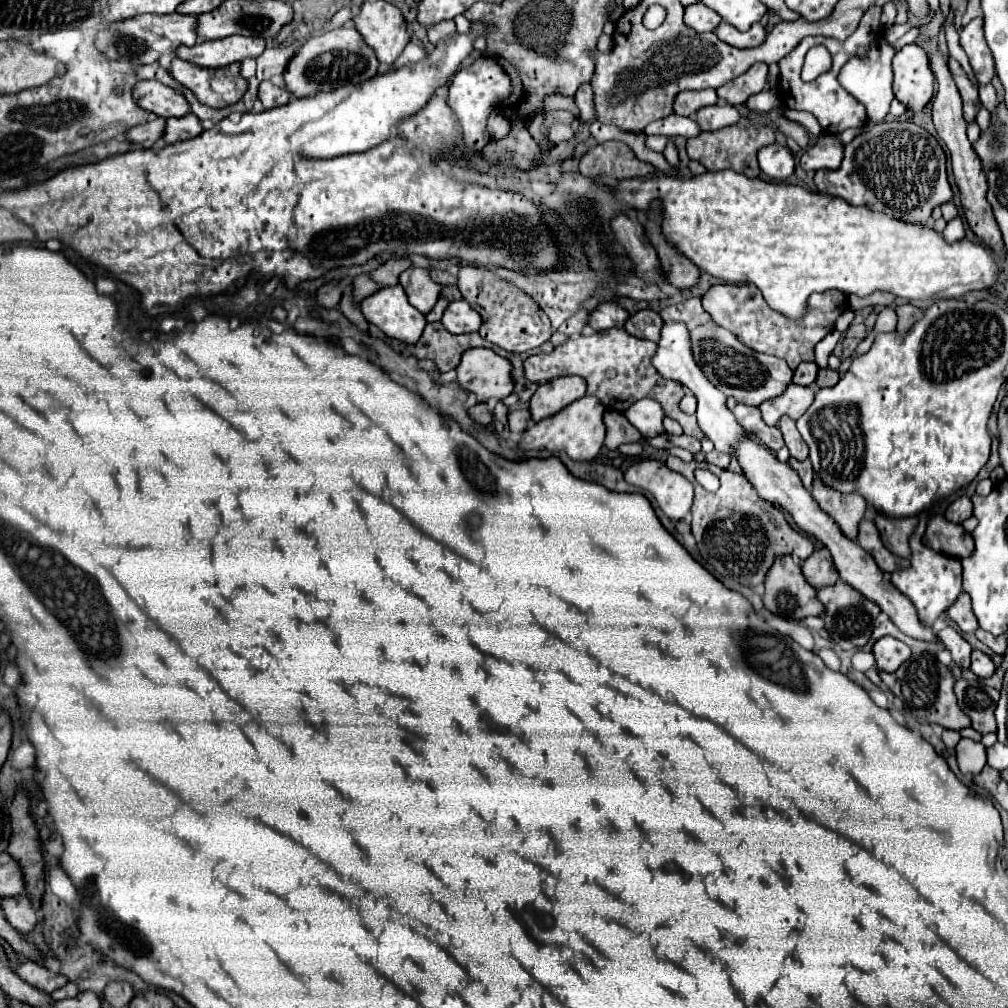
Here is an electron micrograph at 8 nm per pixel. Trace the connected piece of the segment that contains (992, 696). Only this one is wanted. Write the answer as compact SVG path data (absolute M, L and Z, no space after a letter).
M960 678L954 684L958 706L972 720L972 728L980 734L996 732L994 710L998 704L998 690L984 686L978 678Z

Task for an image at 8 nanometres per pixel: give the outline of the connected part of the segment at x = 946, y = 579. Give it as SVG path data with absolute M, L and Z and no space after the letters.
M929 509L919 514L919 523L916 527L916 534L910 540L910 548L912 548L912 558L910 558L910 566L892 572L892 584L912 600L912 604L918 610L918 618L924 626L932 626L934 620L946 612L956 598L962 594L962 564L958 558L950 558L946 554L938 554L934 550L930 550L928 546L922 544L922 536L927 526Z

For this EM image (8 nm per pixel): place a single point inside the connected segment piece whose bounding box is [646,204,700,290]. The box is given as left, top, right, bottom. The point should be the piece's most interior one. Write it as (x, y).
(679, 271)

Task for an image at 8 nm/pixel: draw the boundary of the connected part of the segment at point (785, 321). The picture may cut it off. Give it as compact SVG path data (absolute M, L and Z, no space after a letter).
M718 284L718 286L712 286L702 296L702 306L718 326L730 330L744 346L748 346L756 352L784 358L788 362L788 366L794 370L802 360L814 362L814 346L826 334L830 334L834 330L836 318L846 308L846 296L838 290L826 290L820 294L812 294L804 318L790 320L784 314L778 314L776 310L768 308L766 300L762 298L760 290L754 284L740 284L740 286Z

